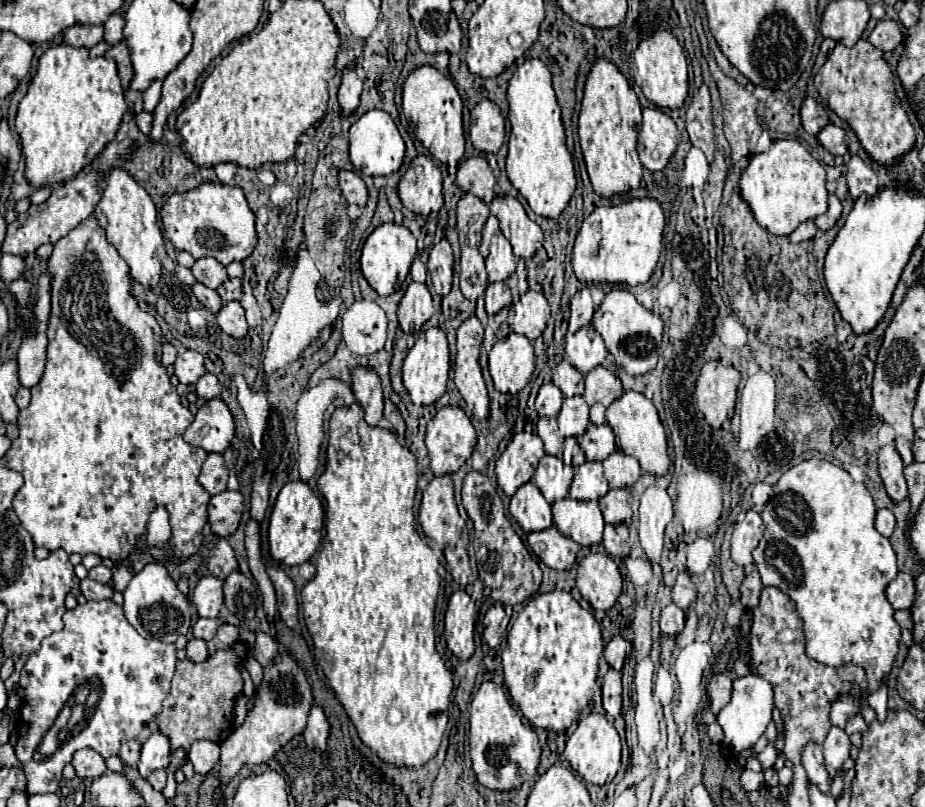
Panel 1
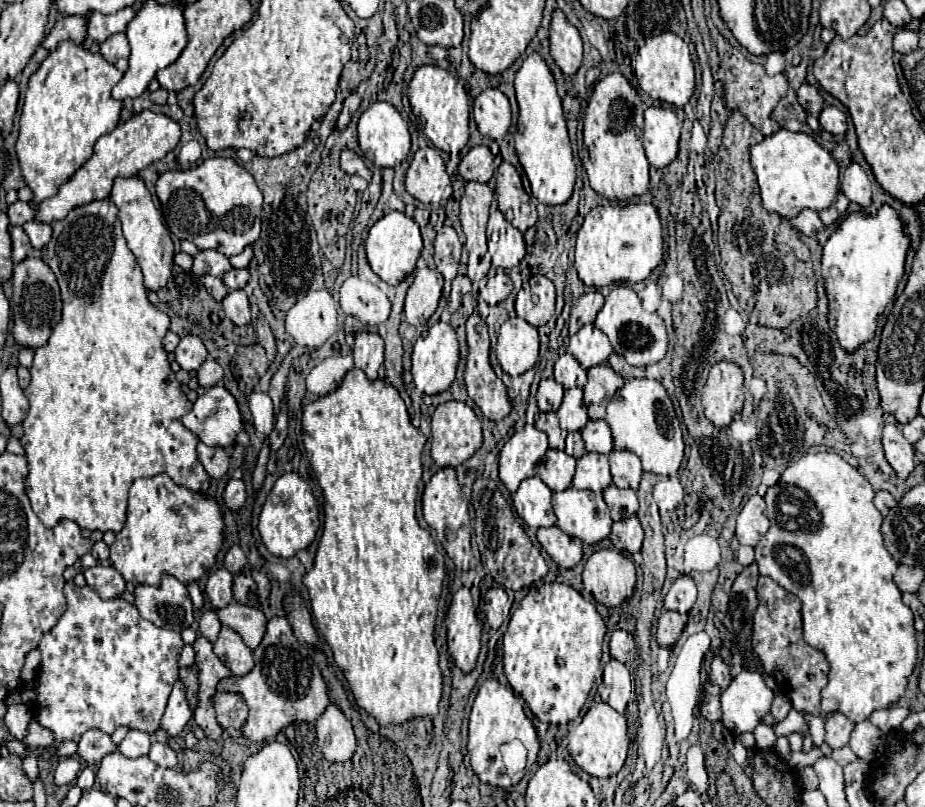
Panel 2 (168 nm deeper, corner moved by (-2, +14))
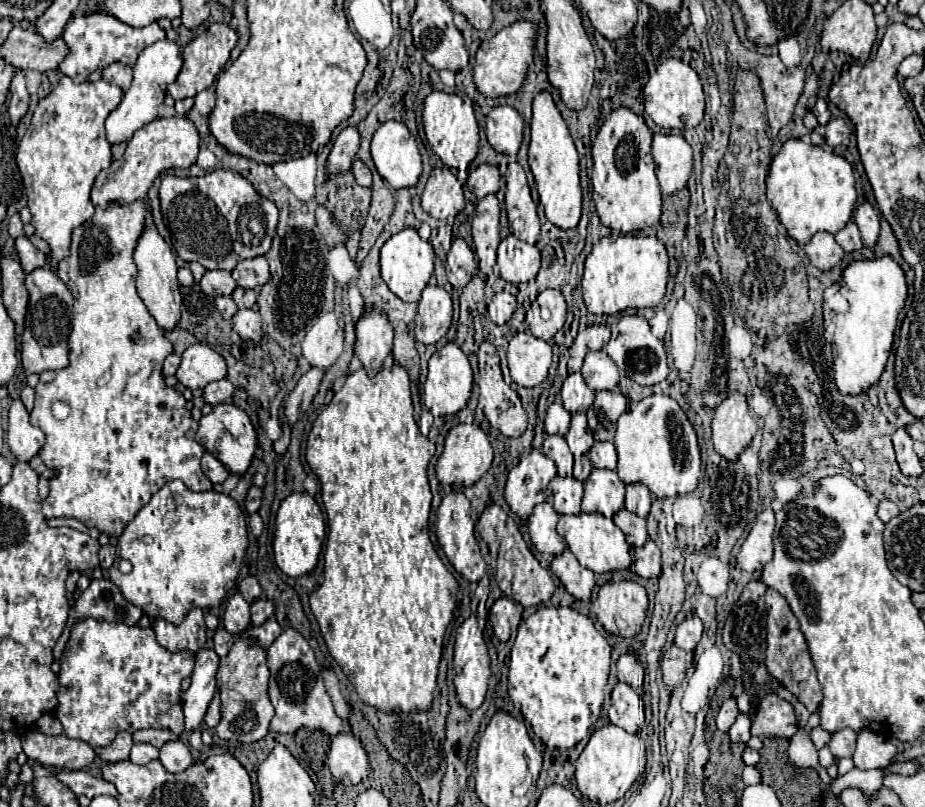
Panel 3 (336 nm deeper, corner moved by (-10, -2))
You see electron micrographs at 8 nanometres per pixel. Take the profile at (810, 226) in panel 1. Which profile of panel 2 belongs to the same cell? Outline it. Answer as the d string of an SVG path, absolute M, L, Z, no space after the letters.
M808 208L802 210L796 218L792 218L790 224L796 230L800 230L802 234L806 234L806 236L812 236L812 234L816 234L816 232L820 232L824 228L822 220L818 218L818 212L816 210L808 210Z

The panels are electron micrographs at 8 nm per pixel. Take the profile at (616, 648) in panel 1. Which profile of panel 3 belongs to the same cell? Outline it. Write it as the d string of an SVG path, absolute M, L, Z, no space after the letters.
M622 654L616 664L618 670L618 680L626 682L632 688L642 688L644 680L644 666L632 656L632 654Z

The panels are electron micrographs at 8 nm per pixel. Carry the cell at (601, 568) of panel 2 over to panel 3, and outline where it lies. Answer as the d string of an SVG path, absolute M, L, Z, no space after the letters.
M632 580L604 584L594 602L594 614L604 630L622 638L630 638L640 632L646 608L646 590Z

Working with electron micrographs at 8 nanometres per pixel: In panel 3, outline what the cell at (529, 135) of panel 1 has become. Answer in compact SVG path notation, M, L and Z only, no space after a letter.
M540 92L534 98L532 106L532 142L528 150L528 164L536 180L536 190L540 204L546 210L548 222L562 230L578 226L582 212L582 188L580 188L580 170L578 170L578 152L574 140L548 92Z

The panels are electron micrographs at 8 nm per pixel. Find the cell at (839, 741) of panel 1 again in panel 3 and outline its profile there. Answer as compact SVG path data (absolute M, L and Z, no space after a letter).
M844 728L840 732L834 732L832 734L832 740L830 740L830 750L836 758L850 758L854 754L854 748L856 748L856 732L852 728Z

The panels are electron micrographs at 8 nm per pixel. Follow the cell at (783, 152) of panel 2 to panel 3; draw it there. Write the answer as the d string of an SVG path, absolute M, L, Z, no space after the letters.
M798 138L784 142L772 158L770 172L766 176L766 196L788 236L802 246L808 244L816 232L840 232L840 228L844 228L852 218L858 198L852 166L842 156L824 150L822 146L806 144Z

